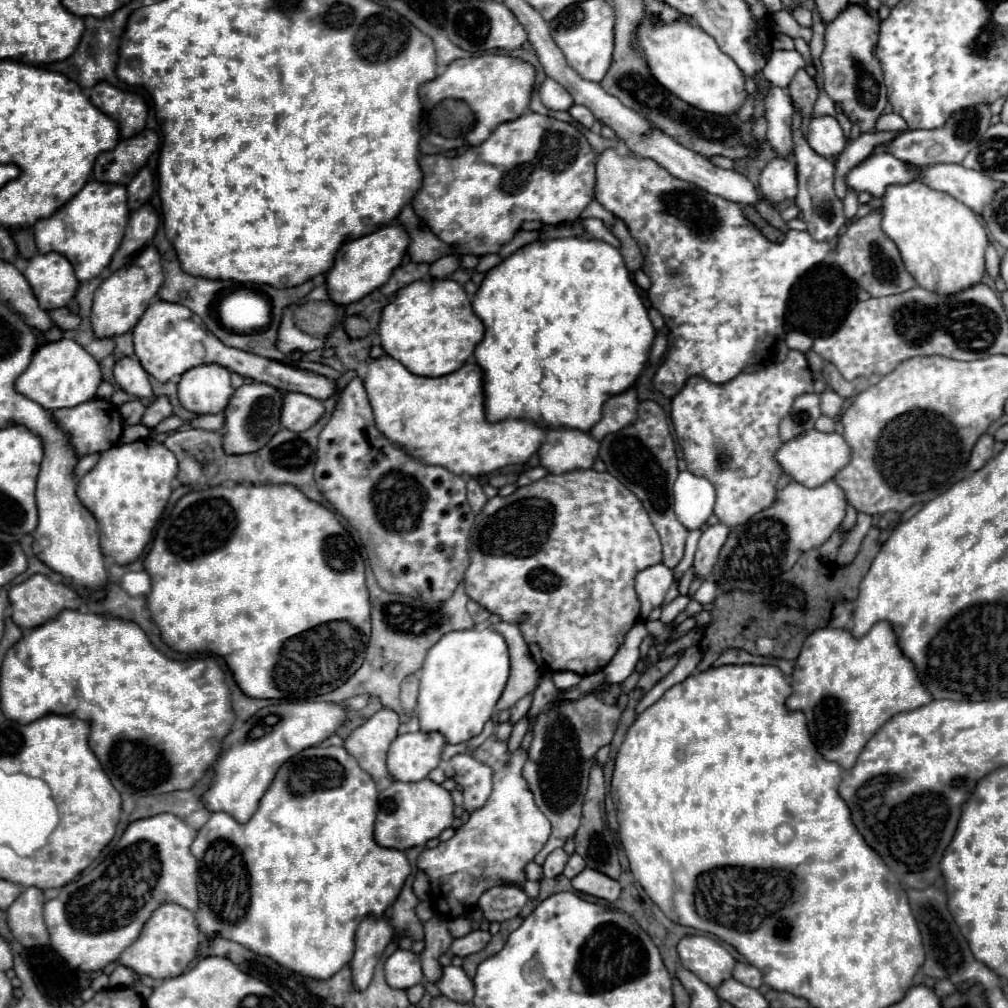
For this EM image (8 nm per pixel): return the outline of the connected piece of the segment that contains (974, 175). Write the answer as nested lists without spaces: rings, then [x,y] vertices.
[[[933,165],[925,167],[919,175],[921,181],[931,185],[937,191],[945,191],[977,215],[993,201],[997,189],[1003,187],[1001,181],[995,181],[983,173],[973,169],[965,169],[963,165]]]

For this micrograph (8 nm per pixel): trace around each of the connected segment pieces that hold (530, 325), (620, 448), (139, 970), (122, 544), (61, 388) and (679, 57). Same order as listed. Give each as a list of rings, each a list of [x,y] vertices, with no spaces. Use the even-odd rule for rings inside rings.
[[[559,237],[527,243],[485,273],[473,299],[473,313],[485,325],[475,361],[485,373],[489,421],[525,419],[547,429],[565,425],[589,431],[601,419],[605,397],[623,393],[639,379],[655,339],[649,313],[619,249],[597,239]]]
[[[641,401],[639,419],[633,425],[613,435],[605,435],[599,447],[599,457],[607,465],[607,471],[615,479],[619,479],[629,491],[633,491],[637,499],[643,503],[663,545],[663,565],[667,565],[669,569],[677,567],[677,563],[683,559],[687,529],[677,521],[673,513],[671,489],[673,489],[673,481],[677,479],[679,469],[677,469],[673,437],[671,437],[663,409],[655,401]]]
[[[165,903],[161,905],[153,917],[145,923],[145,929],[141,931],[141,937],[121,953],[119,963],[133,969],[137,975],[147,975],[157,981],[177,977],[183,971],[189,969],[191,961],[197,955],[201,931],[195,923],[195,913],[177,905],[177,903]]]
[[[149,437],[145,441],[139,439],[103,451],[99,463],[79,479],[77,495],[97,517],[101,529],[101,551],[109,561],[129,565],[143,553],[153,527],[171,497],[175,475],[175,455],[163,443]]]
[[[63,337],[55,343],[41,345],[33,361],[29,363],[27,371],[17,379],[15,387],[25,397],[37,401],[45,409],[61,409],[61,407],[75,407],[79,403],[91,401],[97,393],[97,387],[101,383],[101,369],[99,363],[73,339]]]
[[[645,19],[637,29],[637,47],[643,49],[649,69],[665,89],[681,97],[685,103],[715,115],[739,113],[749,93],[745,89],[745,75],[737,63],[725,55],[713,37],[709,37],[699,25],[687,21],[675,21],[669,25]]]

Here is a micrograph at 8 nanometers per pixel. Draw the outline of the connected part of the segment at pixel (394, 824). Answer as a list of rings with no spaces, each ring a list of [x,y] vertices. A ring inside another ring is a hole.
[[[431,779],[417,783],[393,781],[391,787],[379,793],[379,809],[375,821],[375,839],[383,847],[409,849],[415,845],[425,845],[429,839],[439,837],[439,833],[453,823],[453,801],[451,793]]]

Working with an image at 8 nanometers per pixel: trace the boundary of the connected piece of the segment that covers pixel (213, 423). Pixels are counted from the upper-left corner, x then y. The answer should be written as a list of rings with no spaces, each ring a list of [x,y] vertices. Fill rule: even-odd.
[[[223,413],[199,415],[199,417],[195,417],[189,425],[191,425],[191,427],[199,427],[199,429],[209,429],[209,431],[221,431],[223,425],[225,425],[225,415],[223,415]]]

